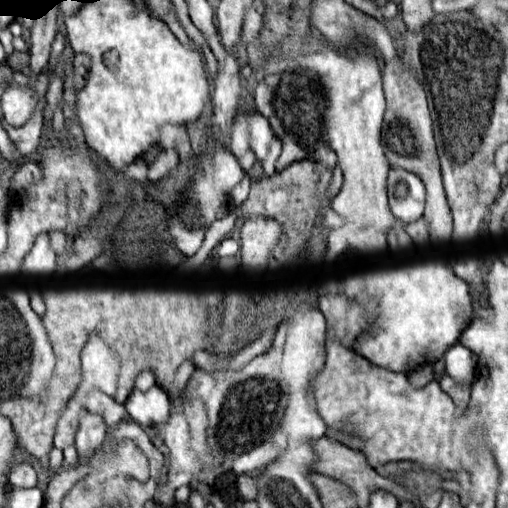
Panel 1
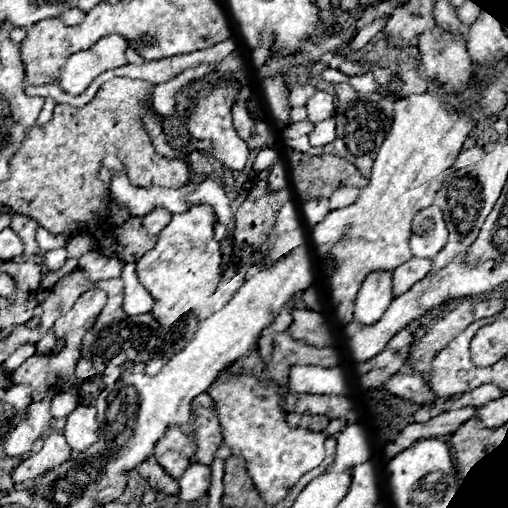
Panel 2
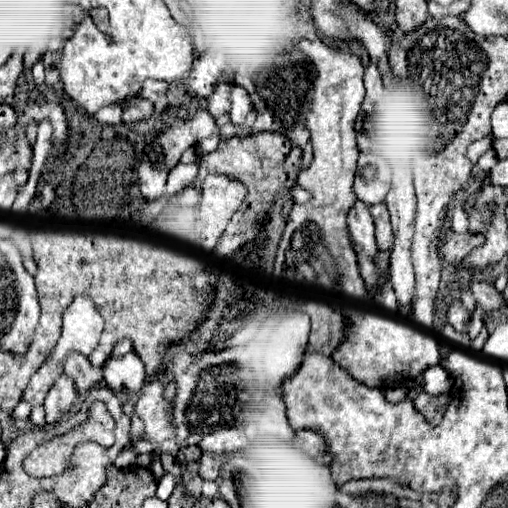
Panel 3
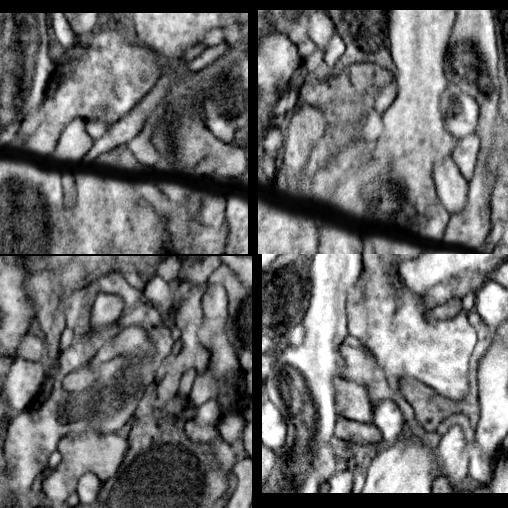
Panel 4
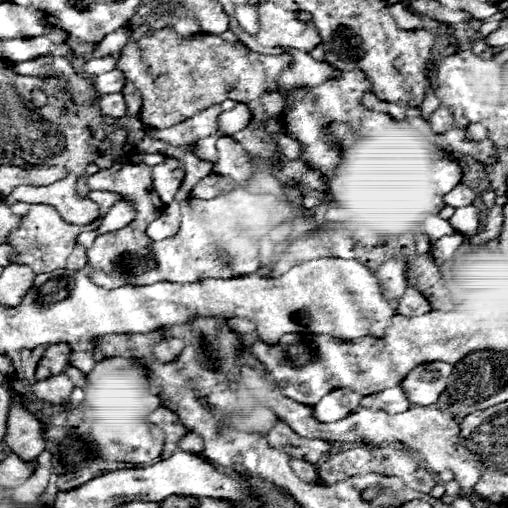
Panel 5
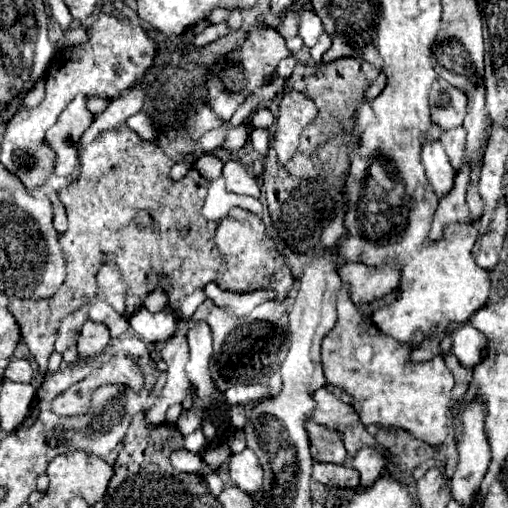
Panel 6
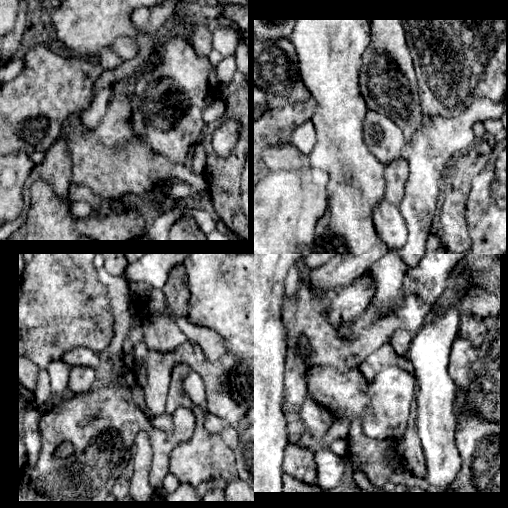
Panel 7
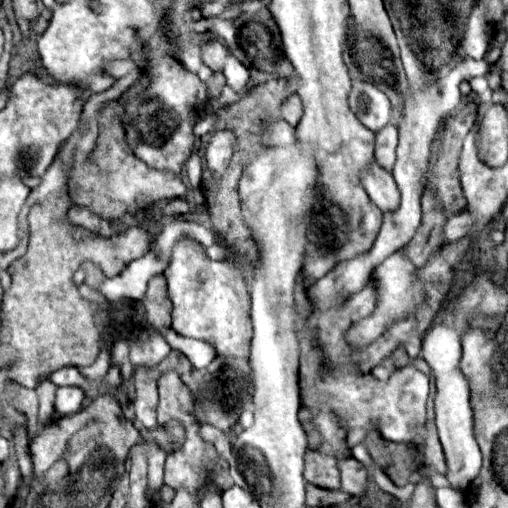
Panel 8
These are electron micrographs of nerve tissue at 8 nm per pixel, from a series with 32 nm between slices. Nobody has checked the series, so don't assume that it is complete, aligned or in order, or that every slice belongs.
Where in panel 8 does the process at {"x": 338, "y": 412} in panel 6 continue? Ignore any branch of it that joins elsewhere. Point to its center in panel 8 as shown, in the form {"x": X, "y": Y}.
{"x": 333, "y": 431}

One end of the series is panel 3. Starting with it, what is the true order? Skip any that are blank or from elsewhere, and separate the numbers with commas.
3, 1, 6, 4, 2, 8, 7, 5

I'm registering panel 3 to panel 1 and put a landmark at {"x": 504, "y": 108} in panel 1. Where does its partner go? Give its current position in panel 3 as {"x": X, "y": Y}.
{"x": 483, "y": 110}

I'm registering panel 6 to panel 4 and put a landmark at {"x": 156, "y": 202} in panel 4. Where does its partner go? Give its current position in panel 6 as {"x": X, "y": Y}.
{"x": 147, "y": 224}

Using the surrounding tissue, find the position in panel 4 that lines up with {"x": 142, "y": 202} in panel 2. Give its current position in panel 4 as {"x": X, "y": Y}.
{"x": 191, "y": 206}

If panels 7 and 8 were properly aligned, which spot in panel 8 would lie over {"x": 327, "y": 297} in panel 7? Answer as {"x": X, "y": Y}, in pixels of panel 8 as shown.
{"x": 336, "y": 304}

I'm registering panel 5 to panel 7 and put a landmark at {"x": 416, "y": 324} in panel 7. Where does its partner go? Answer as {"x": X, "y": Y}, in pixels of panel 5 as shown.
{"x": 209, "y": 455}

